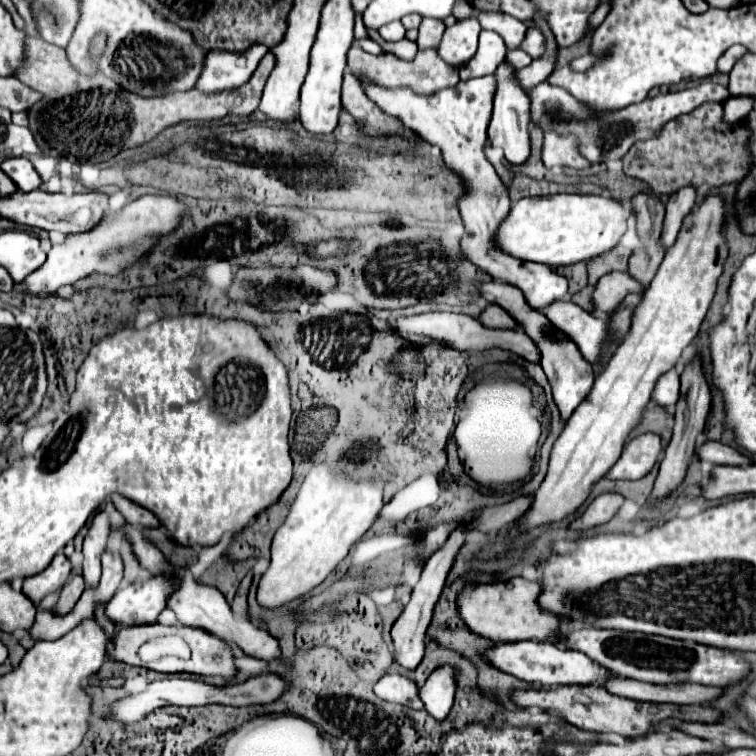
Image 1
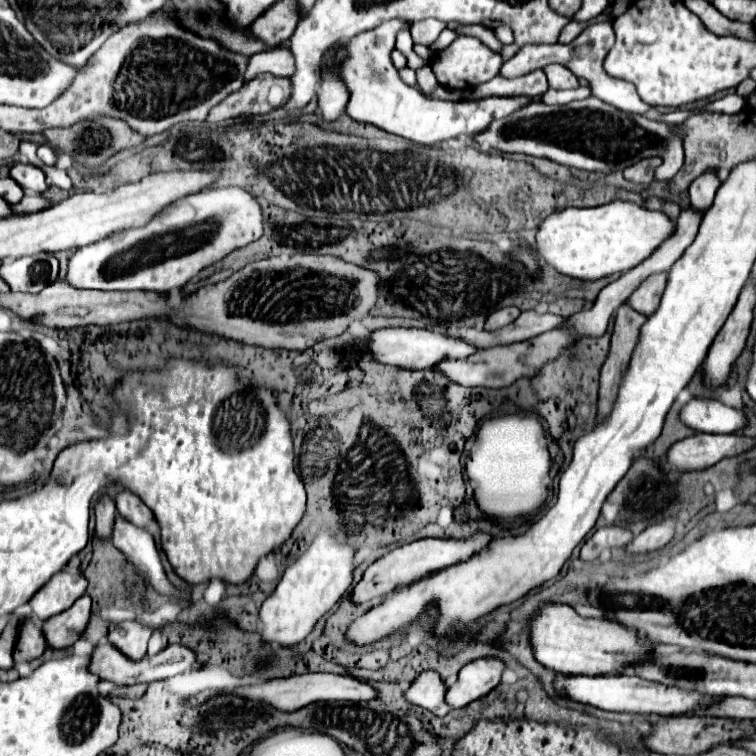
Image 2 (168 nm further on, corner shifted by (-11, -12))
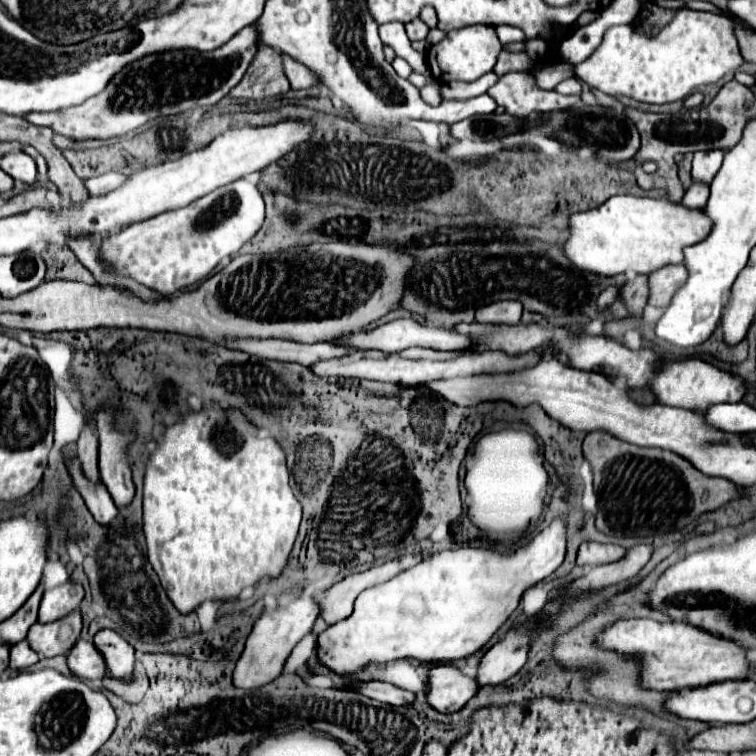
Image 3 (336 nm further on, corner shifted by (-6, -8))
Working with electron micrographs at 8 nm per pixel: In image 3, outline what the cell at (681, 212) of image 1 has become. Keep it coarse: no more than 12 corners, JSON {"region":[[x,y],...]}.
{"region":[[723,150],[695,152],[693,180],[711,184]]}

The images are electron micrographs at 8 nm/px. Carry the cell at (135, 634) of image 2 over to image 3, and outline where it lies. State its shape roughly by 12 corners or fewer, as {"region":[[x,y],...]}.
{"region":[[113,630],[93,644],[105,658],[109,678],[133,680],[133,652]]}

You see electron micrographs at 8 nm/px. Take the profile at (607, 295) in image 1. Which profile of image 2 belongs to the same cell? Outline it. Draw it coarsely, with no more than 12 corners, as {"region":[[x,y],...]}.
{"region":[[652,274],[628,298],[626,306],[650,316],[660,304],[666,274]]}

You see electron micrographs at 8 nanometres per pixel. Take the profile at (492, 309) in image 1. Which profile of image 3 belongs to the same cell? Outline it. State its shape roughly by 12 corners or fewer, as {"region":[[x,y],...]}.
{"region":[[499,300],[475,312],[475,322],[517,324],[523,306]]}

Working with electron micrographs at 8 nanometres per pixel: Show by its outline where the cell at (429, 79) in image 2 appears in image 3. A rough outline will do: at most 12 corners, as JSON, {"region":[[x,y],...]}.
{"region":[[427,84],[421,88],[421,98],[437,106],[441,102],[439,84]]}

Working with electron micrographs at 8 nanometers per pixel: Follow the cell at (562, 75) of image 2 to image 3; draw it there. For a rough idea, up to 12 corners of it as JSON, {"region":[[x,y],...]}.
{"region":[[563,80],[555,90],[559,94],[581,94],[581,82]]}

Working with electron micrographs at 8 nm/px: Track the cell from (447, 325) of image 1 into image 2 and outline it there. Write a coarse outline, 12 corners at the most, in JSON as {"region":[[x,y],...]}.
{"region":[[382,328],[368,344],[382,364],[434,368],[480,348],[428,328]]}

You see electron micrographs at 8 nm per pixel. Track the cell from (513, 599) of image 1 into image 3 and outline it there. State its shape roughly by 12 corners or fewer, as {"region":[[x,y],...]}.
{"region":[[621,620],[599,644],[643,686],[747,680],[747,650],[691,624]]}

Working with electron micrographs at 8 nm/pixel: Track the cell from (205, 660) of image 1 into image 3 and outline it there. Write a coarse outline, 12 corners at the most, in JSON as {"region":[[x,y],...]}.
{"region":[[77,640],[67,666],[85,680],[107,676],[93,642]]}

